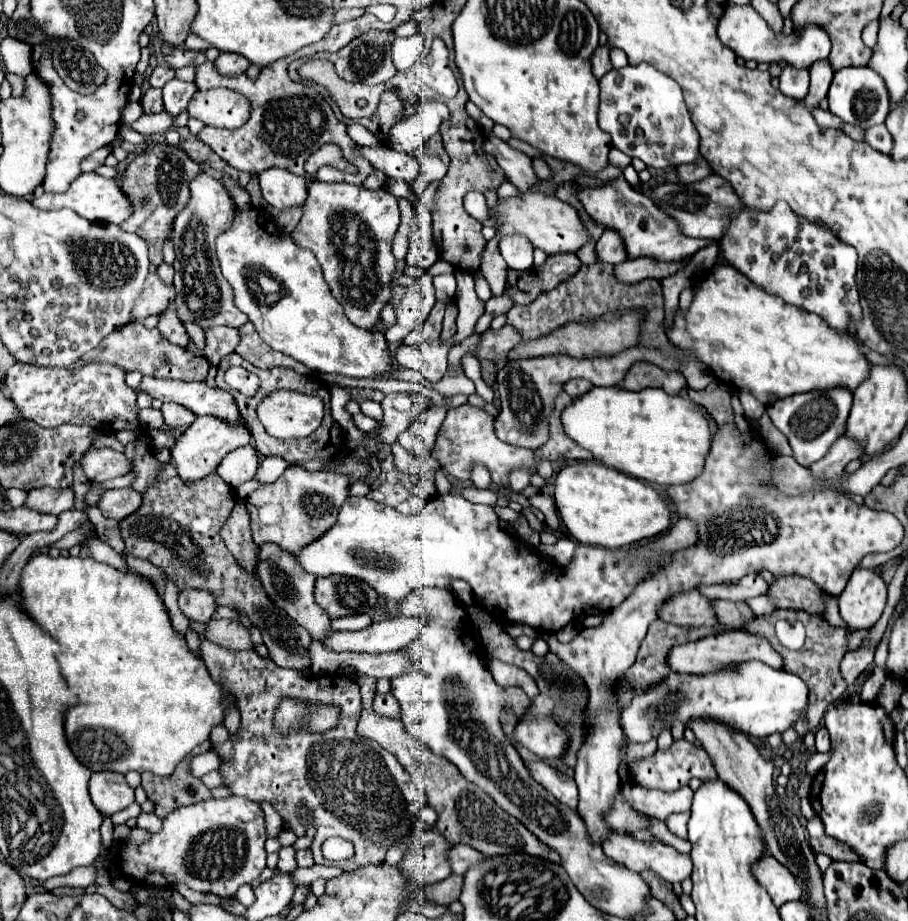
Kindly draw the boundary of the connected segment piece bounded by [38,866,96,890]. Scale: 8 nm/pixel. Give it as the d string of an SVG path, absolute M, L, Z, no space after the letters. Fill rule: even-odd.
M94 866L90 868L76 868L72 872L68 872L66 876L58 876L58 878L50 878L46 882L38 882L44 890L54 890L60 886L70 886L70 888L88 888L94 882L96 870Z

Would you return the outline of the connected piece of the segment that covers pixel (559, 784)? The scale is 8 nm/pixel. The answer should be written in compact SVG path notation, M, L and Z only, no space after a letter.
M526 762L526 768L534 776L534 780L538 780L550 794L556 796L556 800L560 800L570 810L576 810L578 788L570 776L566 776L564 772L552 768L544 762Z

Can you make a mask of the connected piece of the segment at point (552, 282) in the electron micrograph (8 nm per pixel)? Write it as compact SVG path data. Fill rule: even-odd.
M554 254L548 256L546 264L540 268L528 268L524 272L510 270L506 292L514 298L516 304L530 304L542 292L556 288L562 280L578 272L582 262L576 254Z

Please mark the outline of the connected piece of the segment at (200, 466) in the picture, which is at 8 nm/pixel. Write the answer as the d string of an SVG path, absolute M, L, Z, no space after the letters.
M198 416L196 422L180 436L178 444L172 448L172 460L176 462L178 474L182 476L182 480L194 482L200 480L202 476L208 476L210 472L216 470L216 466L220 464L220 460L230 452L236 450L240 446L246 446L250 442L250 428L244 422L244 418L240 418L238 422L228 422L216 416Z

